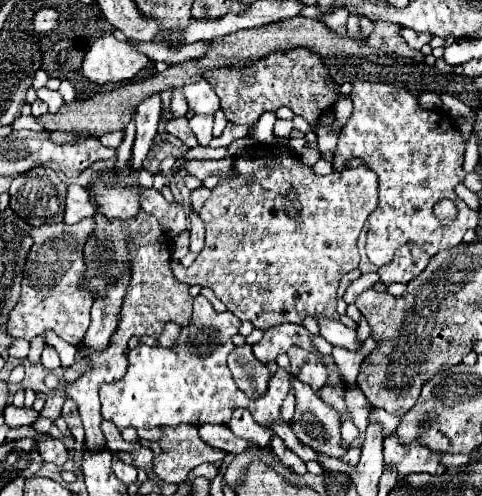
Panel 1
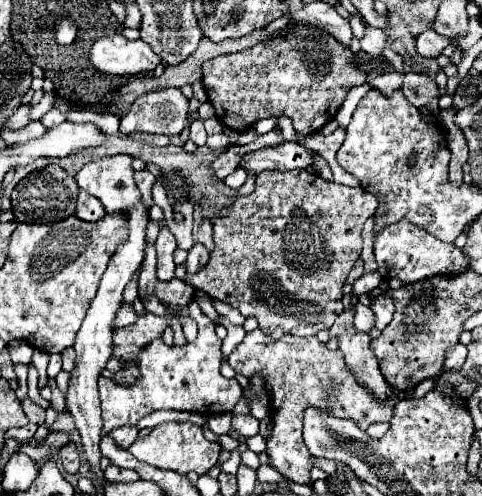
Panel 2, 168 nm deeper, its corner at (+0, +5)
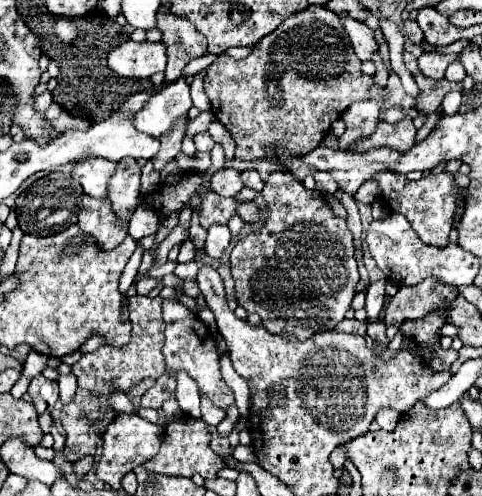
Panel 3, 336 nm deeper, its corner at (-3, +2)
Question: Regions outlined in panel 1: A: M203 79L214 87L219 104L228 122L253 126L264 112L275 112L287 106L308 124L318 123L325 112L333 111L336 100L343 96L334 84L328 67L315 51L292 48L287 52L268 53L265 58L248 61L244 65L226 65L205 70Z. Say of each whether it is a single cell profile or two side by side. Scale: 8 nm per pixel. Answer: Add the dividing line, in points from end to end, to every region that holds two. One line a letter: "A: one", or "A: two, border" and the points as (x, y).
A: one

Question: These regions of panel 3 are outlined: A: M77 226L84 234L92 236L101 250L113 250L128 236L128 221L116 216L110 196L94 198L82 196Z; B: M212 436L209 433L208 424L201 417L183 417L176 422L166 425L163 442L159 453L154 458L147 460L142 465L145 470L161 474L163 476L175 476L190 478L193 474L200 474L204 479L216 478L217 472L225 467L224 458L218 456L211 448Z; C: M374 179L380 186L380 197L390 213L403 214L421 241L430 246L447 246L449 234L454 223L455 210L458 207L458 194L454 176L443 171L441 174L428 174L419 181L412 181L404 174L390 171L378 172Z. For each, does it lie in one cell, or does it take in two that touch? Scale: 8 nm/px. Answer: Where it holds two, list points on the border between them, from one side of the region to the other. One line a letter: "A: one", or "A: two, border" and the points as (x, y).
A: one
B: one
C: one

